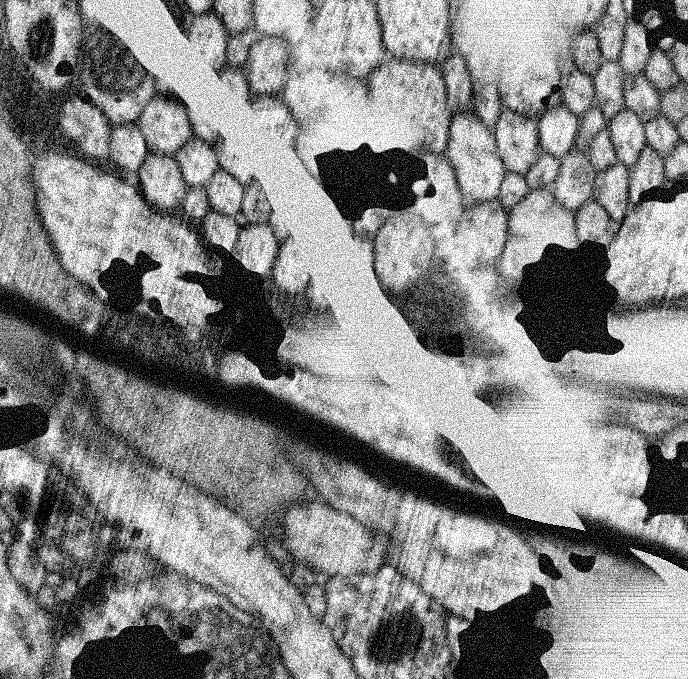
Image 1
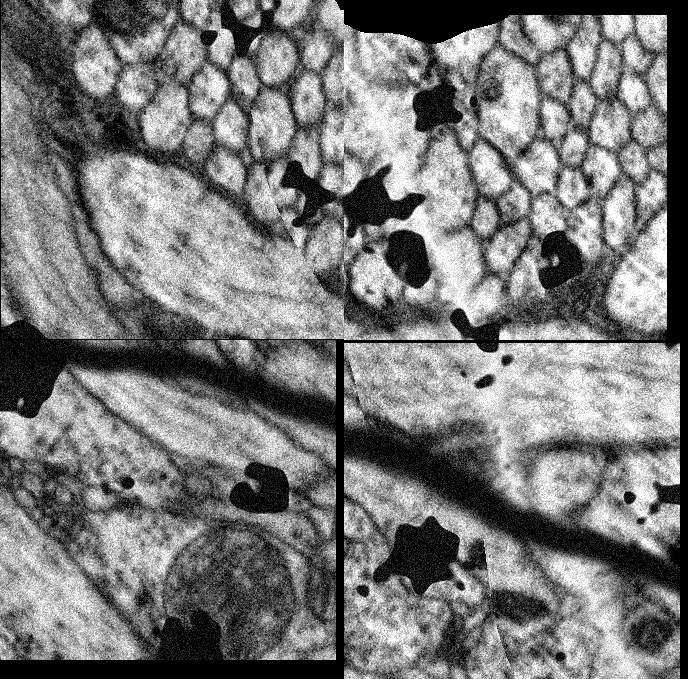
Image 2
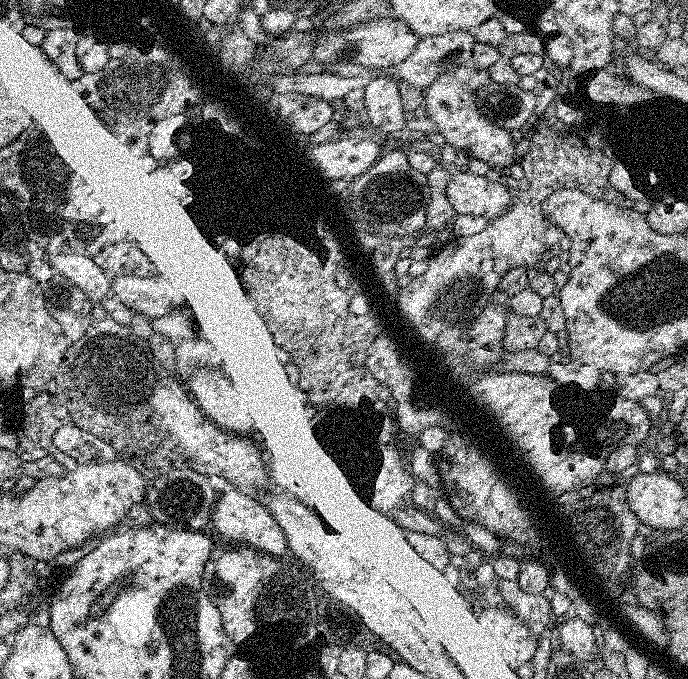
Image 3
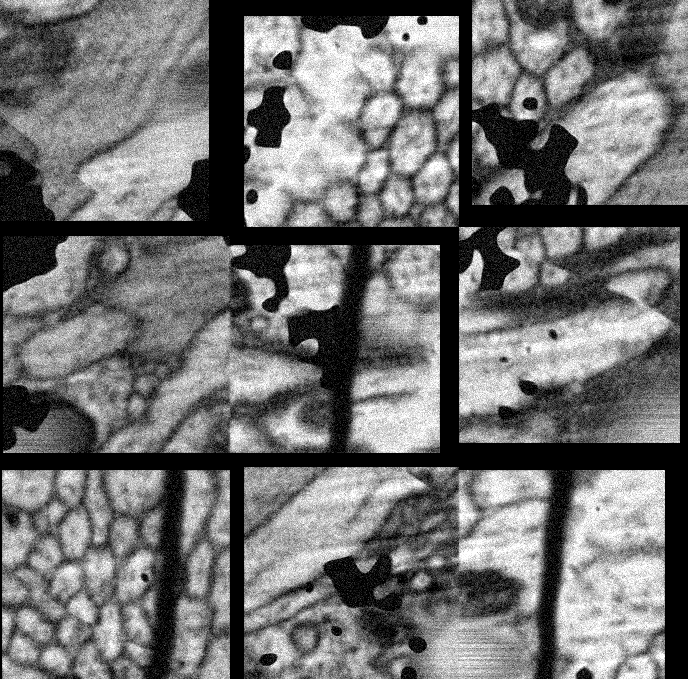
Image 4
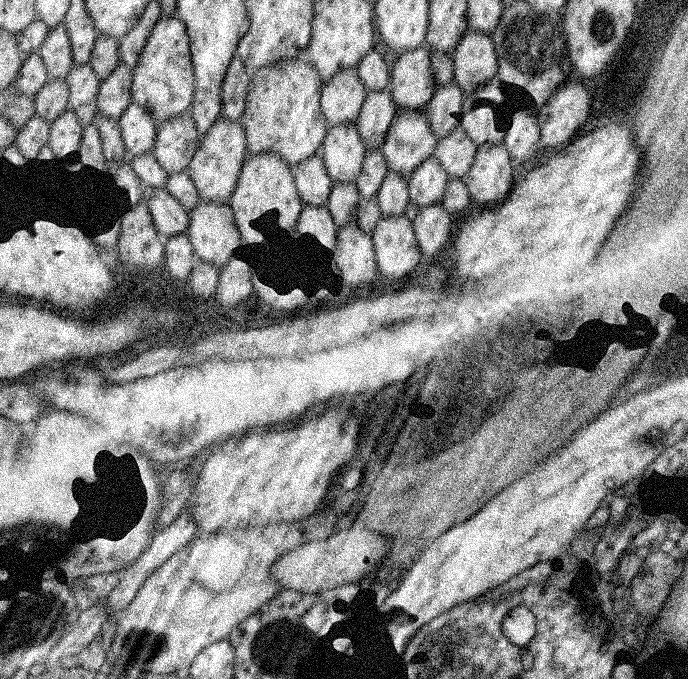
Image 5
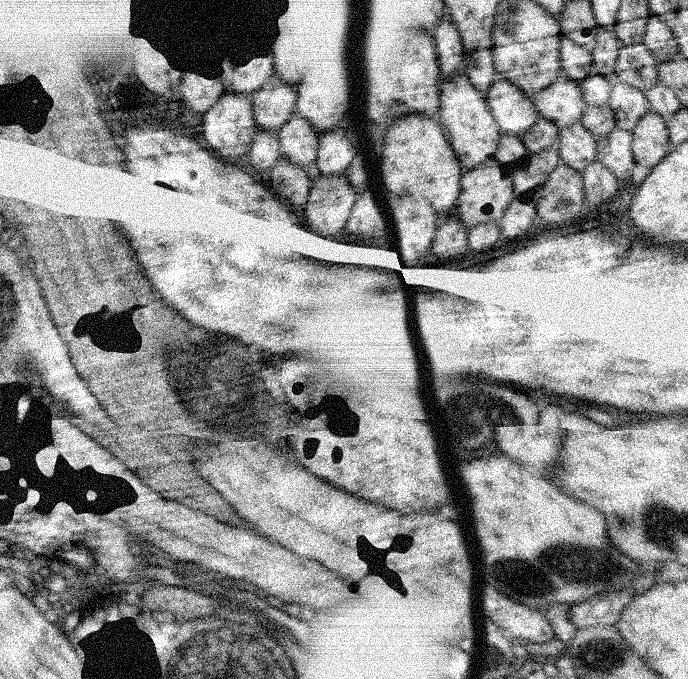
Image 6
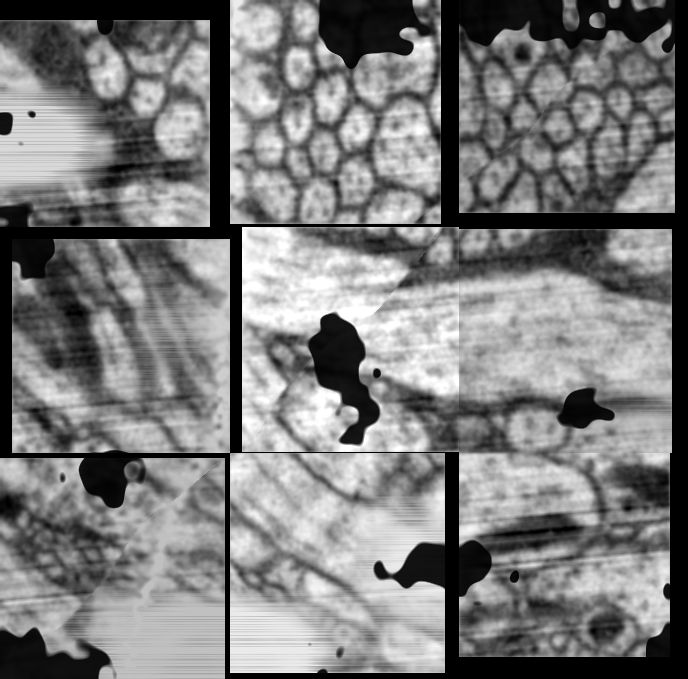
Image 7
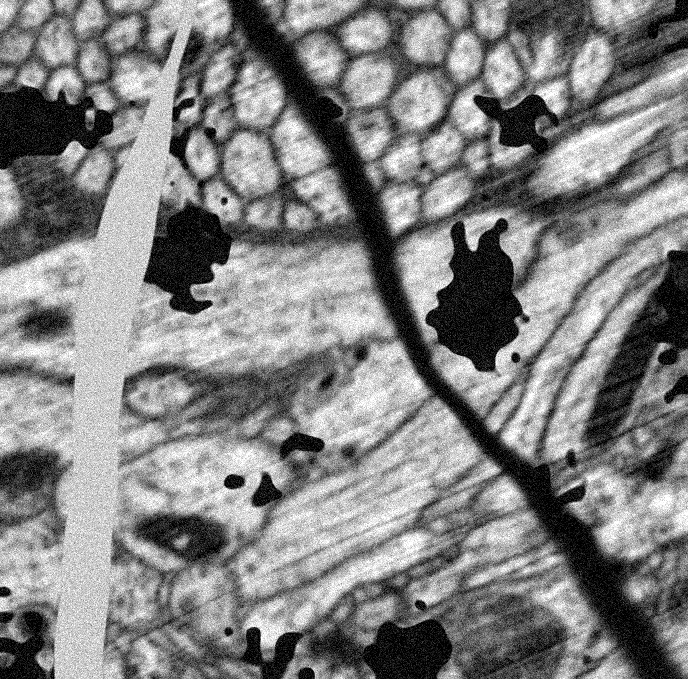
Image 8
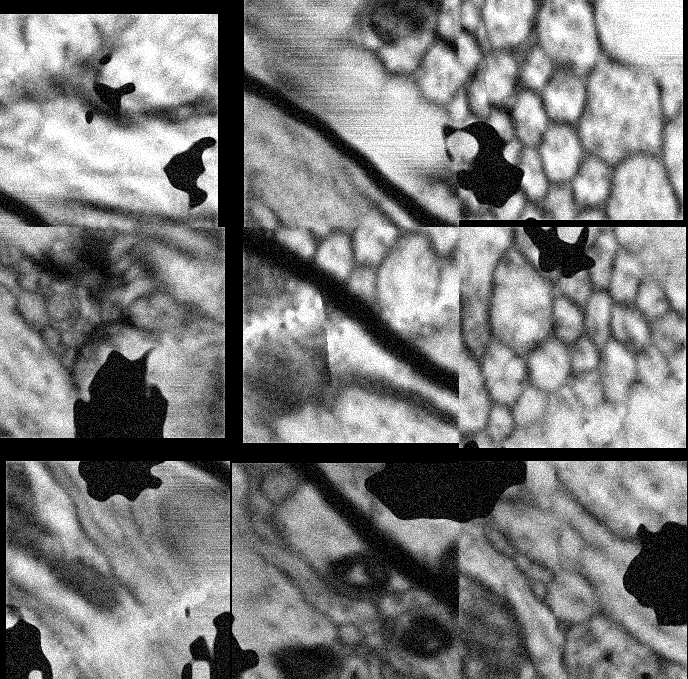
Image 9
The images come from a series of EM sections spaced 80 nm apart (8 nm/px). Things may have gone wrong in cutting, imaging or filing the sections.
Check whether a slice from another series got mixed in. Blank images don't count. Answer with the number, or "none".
3

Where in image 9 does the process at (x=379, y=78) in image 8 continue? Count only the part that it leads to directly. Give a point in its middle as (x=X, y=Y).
(x=529, y=119)

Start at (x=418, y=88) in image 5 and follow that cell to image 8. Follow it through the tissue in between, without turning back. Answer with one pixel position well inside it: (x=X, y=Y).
(x=427, y=37)

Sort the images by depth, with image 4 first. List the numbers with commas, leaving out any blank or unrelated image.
4, 5, 1, 9, 6, 2, 7, 8

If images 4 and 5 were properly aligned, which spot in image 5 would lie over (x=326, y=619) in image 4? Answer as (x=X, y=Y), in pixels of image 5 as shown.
(x=540, y=607)

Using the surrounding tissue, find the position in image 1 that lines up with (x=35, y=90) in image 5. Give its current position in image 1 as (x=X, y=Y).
(x=657, y=94)

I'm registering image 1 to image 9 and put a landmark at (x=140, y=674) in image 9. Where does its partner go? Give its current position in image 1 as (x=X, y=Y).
(x=121, y=454)

